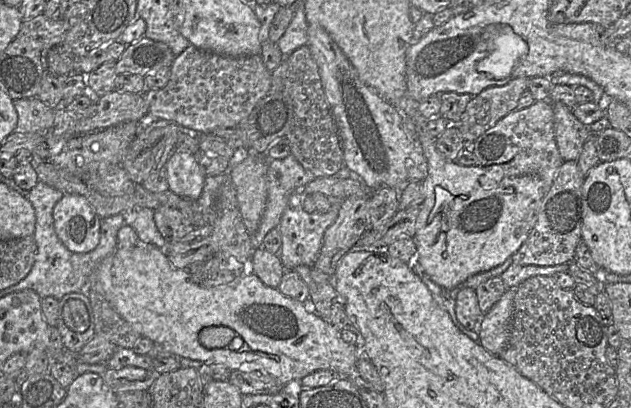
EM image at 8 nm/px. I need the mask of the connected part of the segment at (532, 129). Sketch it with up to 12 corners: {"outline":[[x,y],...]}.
{"outline":[[552,103],[510,112],[474,141],[476,166],[536,176],[564,162]]}

